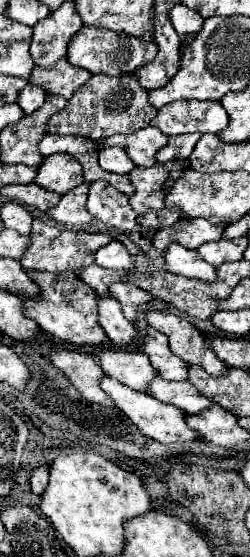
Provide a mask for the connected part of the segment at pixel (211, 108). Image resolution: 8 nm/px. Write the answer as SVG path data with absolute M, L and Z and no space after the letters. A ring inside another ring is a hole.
M174 101L158 109L156 119L152 121L164 135L182 135L182 133L220 133L228 127L228 113L220 101Z

